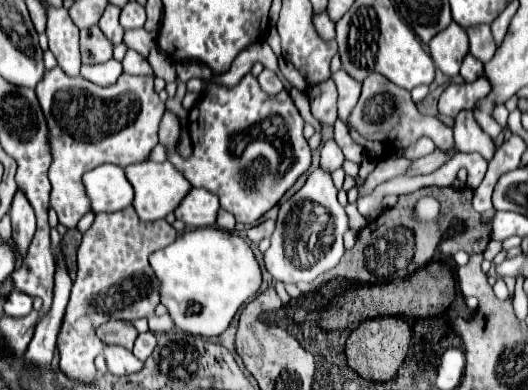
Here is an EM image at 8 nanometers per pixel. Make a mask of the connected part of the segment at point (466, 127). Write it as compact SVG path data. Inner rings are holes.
M464 110L464 112L460 112L456 116L454 138L456 138L458 150L462 150L462 152L478 152L488 162L492 160L492 156L494 156L494 142L492 142L492 138L488 134L482 132L482 128L474 120L472 112Z

